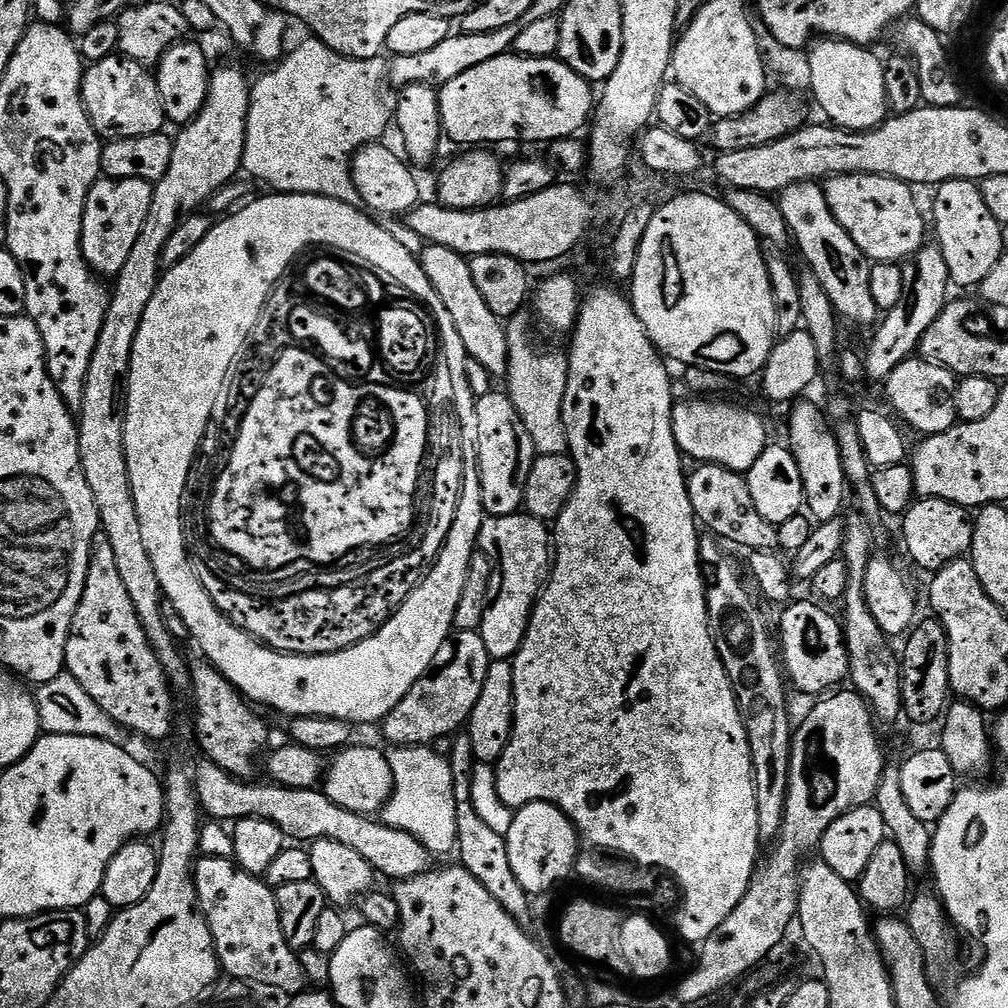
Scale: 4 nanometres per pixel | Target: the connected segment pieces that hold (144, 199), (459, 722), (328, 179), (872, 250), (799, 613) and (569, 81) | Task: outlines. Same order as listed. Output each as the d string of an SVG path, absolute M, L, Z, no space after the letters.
M101 178L90 190L82 218L82 254L93 272L101 278L114 278L126 266L138 234L142 234L142 222L150 214L153 185L146 180L109 180Z
M456 632L444 645L444 651L431 672L414 682L406 698L402 698L402 702L398 702L398 706L382 721L384 736L389 740L387 743L392 746L432 746L437 740L459 733L467 725L482 695L482 682L486 682L489 663L486 642L482 642L479 632Z
M319 37L307 39L293 51L291 49L279 61L278 68L253 81L249 89L251 102L241 169L272 186L277 193L329 197L365 212L368 210L365 199L353 182L352 158L366 145L381 141L395 119L399 95L395 91L383 95L381 92L388 82L387 59L381 55L372 59L352 59L331 50Z
M829 176L823 181L826 202L854 238L854 242L868 255L869 261L881 264L904 262L924 247L924 216L916 205L916 196L903 180L889 176Z
M796 602L789 603L783 609L780 616L780 636L778 632L778 648L782 653L782 668L786 673L786 680L793 689L805 692L811 698L820 698L831 693L833 689L849 679L848 675L848 648L844 645L844 630L839 619L836 620L827 612L827 607L819 603L796 605Z
M505 54L458 74L454 82L446 82L439 89L440 126L448 136L460 146L496 146L508 144L511 140L525 140L528 144L544 144L566 140L577 135L580 127L589 123L594 112L593 85L559 58L539 60L533 56Z

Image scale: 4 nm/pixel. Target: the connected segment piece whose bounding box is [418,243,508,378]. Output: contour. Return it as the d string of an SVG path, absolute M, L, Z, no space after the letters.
M425 243L423 247L424 249L419 249L418 252L420 265L426 274L426 278L430 278L430 286L434 286L434 290L438 290L438 298L442 298L442 302L446 305L446 310L450 310L450 318L454 318L454 327L458 329L458 335L462 338L462 346L466 346L468 355L474 358L474 362L482 362L482 366L486 366L486 370L494 378L507 377L508 333L506 324L505 321L497 318L494 310L490 310L490 306L486 306L478 286L474 286L474 274L470 274L468 260L446 246Z

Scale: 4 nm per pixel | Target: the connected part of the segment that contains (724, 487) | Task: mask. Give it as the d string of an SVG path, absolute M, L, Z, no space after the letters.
M701 463L696 466L696 470L689 473L687 493L690 494L690 502L694 507L697 521L709 533L716 536L717 539L723 540L725 543L730 543L746 548L748 552L766 552L775 551L779 547L777 527L772 525L760 514L758 508L754 504L754 498L751 497L750 488L747 479L739 472L726 470L725 467L720 467L717 464Z

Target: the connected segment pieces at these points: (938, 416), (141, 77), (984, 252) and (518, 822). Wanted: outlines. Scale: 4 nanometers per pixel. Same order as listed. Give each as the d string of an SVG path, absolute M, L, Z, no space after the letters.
M923 358L904 360L888 375L886 381L888 400L892 403L893 408L891 408L891 411L905 425L908 423L914 431L924 432L920 434L925 437L942 434L946 430L950 430L958 420L956 407L954 406L957 383L956 373L944 368L941 364L932 364L929 360Z
M117 54L89 63L80 93L86 114L101 141L142 138L161 131L166 123L155 75L126 55Z
M948 180L935 189L936 201L932 204L932 216L936 219L935 243L940 245L942 254L946 258L948 267L948 278L953 285L960 288L975 289L994 270L994 266L1005 255L1005 248L1002 246L1001 224L990 214L986 202L982 202L982 194L979 187L970 180Z
M534 802L515 809L510 830L506 835L506 854L510 854L510 867L514 870L514 878L522 882L522 890L529 894L548 892L559 880L567 878L578 864L578 833L571 818L560 808L546 802Z

